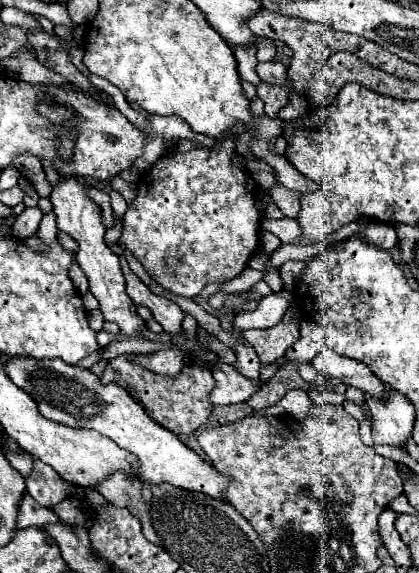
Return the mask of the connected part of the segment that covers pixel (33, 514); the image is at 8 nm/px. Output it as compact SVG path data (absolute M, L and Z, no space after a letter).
M28 493L24 495L22 503L20 503L20 511L18 511L18 529L26 529L32 525L52 525L52 523L64 523L60 521L52 509L44 509L40 507Z

